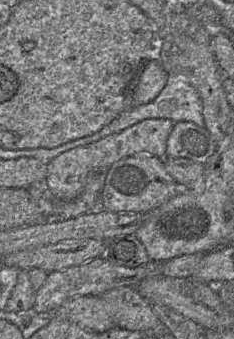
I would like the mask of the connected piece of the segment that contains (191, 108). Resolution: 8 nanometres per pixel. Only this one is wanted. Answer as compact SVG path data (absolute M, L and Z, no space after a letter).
M168 73L167 82L159 95L151 102L139 106L129 106L127 107L116 119L114 119L111 123L103 127L100 131L90 135L90 144L91 140L94 142L114 133L118 133L132 125L135 125L146 119L154 119L154 118L162 118L169 119L174 123L177 122L192 122L200 127L204 127L204 117L203 117L203 107L202 101L197 90L189 83L189 81L182 75L178 75L175 73Z

